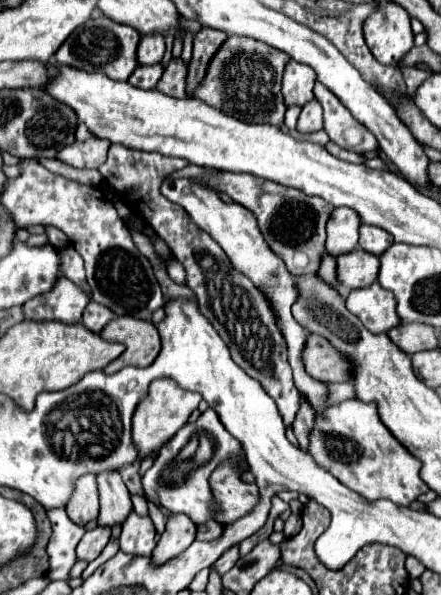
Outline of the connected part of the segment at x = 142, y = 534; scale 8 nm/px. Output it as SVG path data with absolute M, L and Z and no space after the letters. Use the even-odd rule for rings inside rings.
M131 512L127 520L123 522L121 532L121 550L135 556L151 556L157 538L155 538L155 526L149 516L139 516L137 512Z

